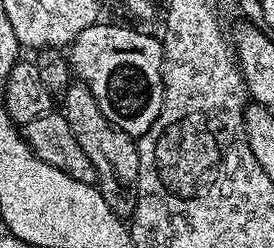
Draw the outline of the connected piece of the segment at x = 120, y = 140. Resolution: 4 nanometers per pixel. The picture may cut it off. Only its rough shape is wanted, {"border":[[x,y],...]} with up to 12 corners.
{"border":[[73,82],[62,111],[106,206],[131,217],[137,141]]}

